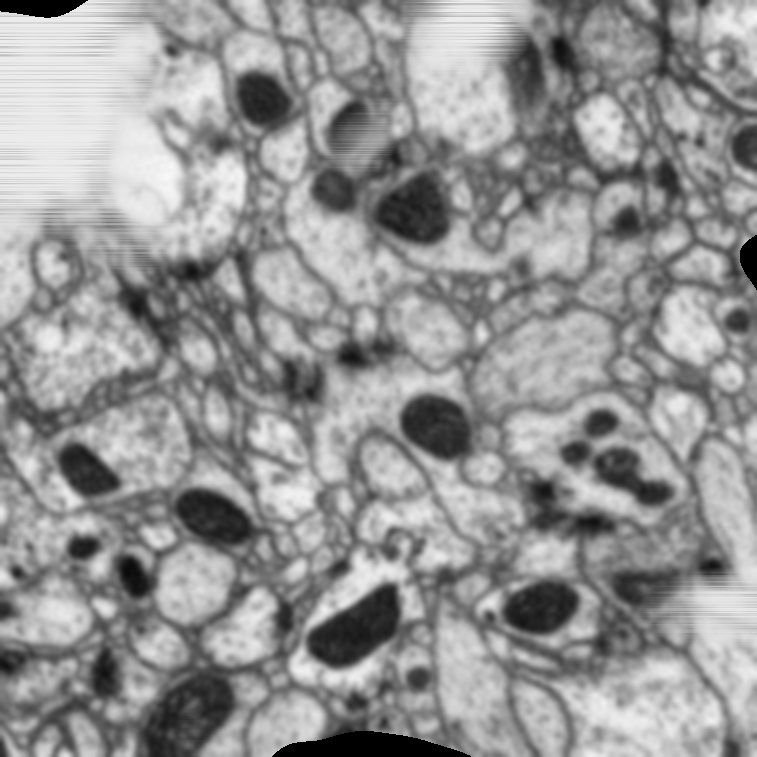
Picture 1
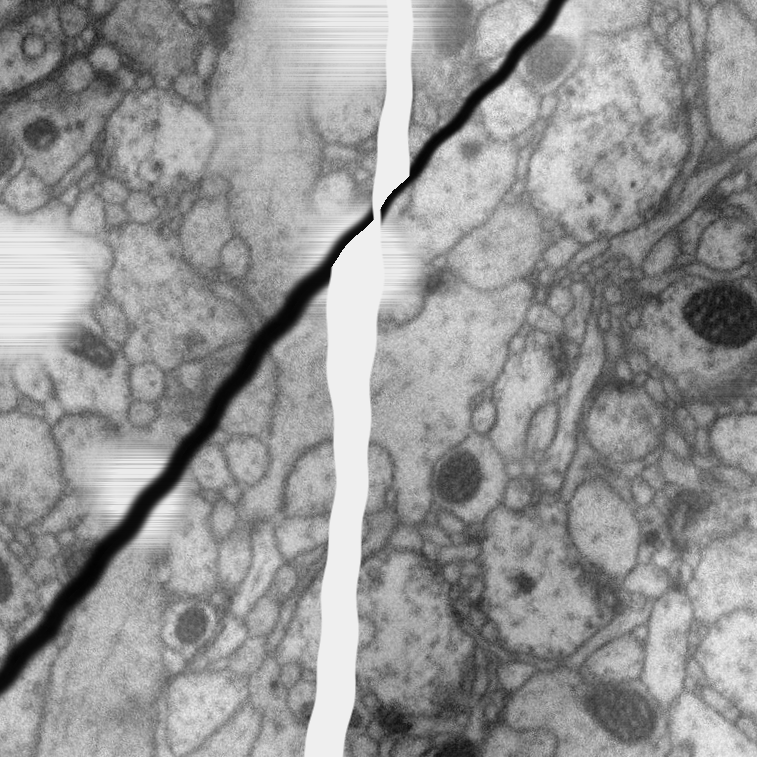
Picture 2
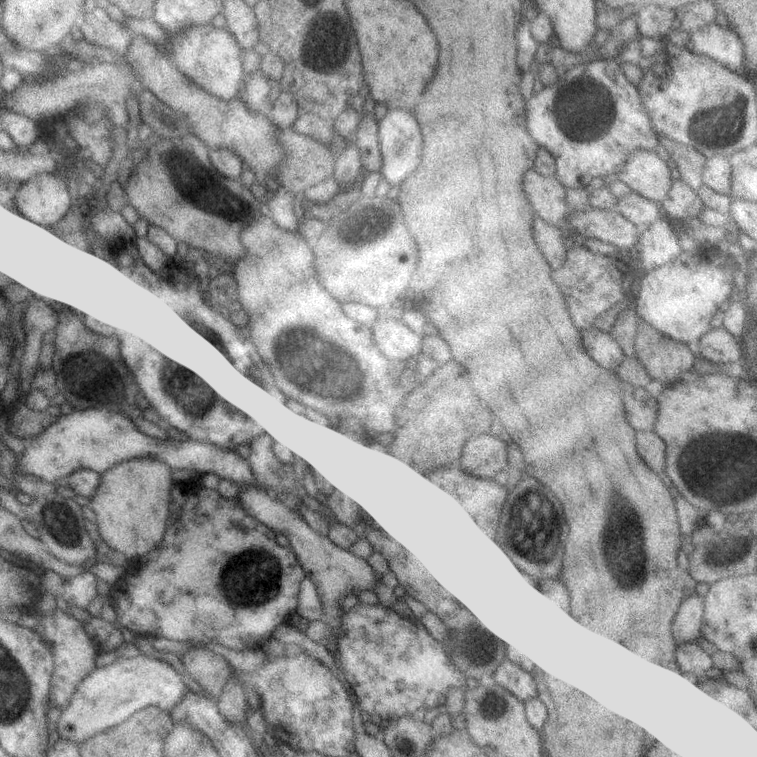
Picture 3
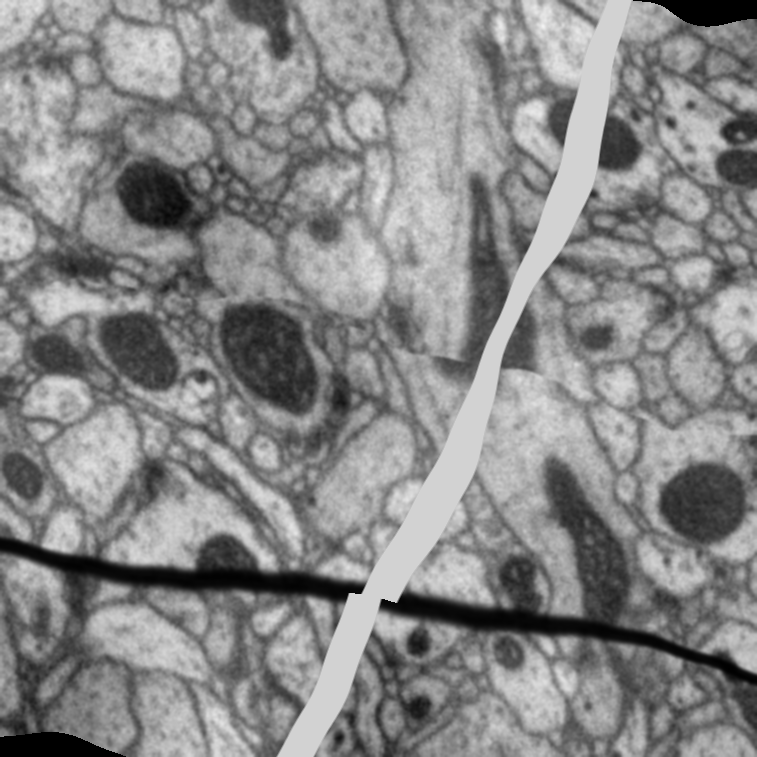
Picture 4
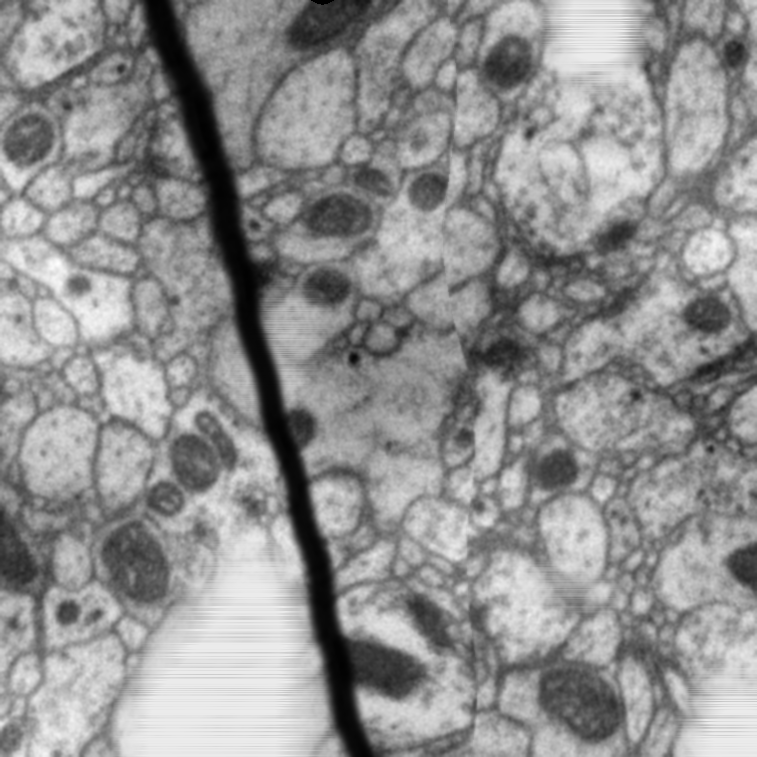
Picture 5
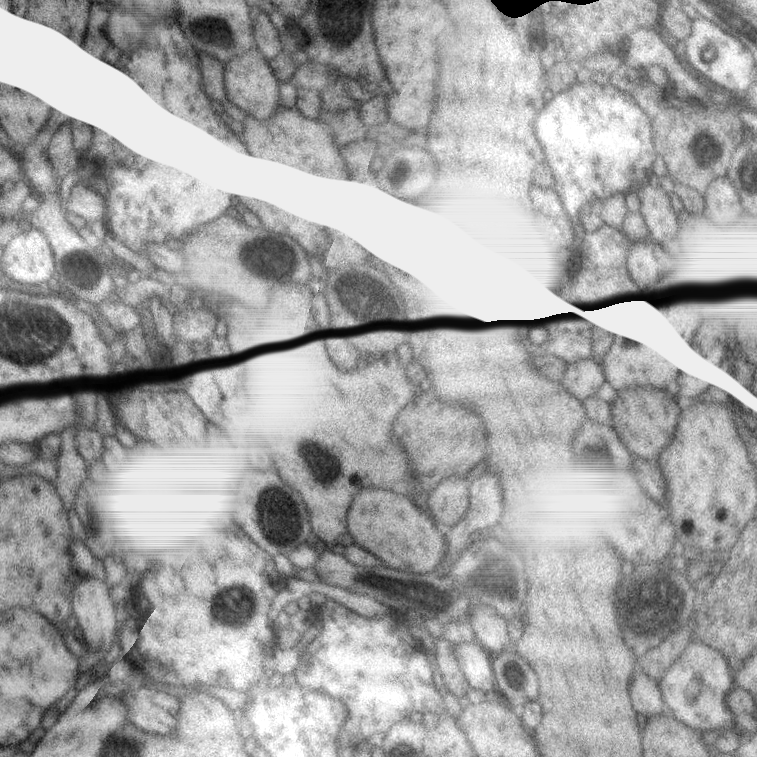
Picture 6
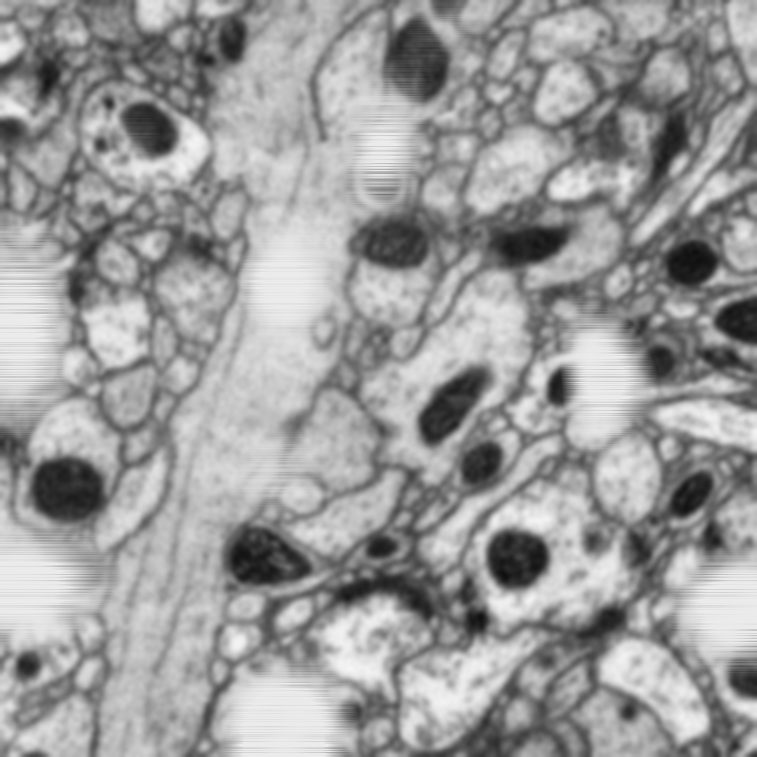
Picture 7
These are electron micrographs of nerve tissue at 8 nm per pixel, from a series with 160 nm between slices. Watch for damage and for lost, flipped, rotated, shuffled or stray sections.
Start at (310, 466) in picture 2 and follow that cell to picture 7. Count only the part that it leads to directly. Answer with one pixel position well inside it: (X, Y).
(355, 515)

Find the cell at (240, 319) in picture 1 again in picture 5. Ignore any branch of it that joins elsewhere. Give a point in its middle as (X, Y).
(514, 268)

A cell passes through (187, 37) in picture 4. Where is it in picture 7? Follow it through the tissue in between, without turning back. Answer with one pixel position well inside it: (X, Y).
(506, 54)

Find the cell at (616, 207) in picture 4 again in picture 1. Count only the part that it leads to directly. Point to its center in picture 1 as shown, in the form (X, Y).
(605, 134)

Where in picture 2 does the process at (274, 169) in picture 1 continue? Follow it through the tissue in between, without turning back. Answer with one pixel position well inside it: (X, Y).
(509, 106)

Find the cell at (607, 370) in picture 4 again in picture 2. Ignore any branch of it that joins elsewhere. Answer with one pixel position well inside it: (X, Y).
(149, 381)

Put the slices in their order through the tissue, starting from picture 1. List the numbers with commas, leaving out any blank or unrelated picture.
1, 5, 2, 6, 7, 3, 4

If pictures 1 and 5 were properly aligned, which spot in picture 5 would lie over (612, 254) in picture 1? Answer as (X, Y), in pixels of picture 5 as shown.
(176, 246)

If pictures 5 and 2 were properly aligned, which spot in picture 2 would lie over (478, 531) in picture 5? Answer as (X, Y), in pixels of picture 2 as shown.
(500, 531)

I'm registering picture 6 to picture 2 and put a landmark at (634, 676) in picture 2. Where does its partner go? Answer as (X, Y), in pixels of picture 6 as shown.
(120, 716)

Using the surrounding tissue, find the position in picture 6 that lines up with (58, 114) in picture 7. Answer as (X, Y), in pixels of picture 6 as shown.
(666, 123)

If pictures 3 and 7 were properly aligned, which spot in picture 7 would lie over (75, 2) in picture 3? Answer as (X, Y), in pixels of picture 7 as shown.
(739, 25)

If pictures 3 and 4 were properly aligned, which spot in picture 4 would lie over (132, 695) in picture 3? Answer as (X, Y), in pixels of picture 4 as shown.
(111, 647)

